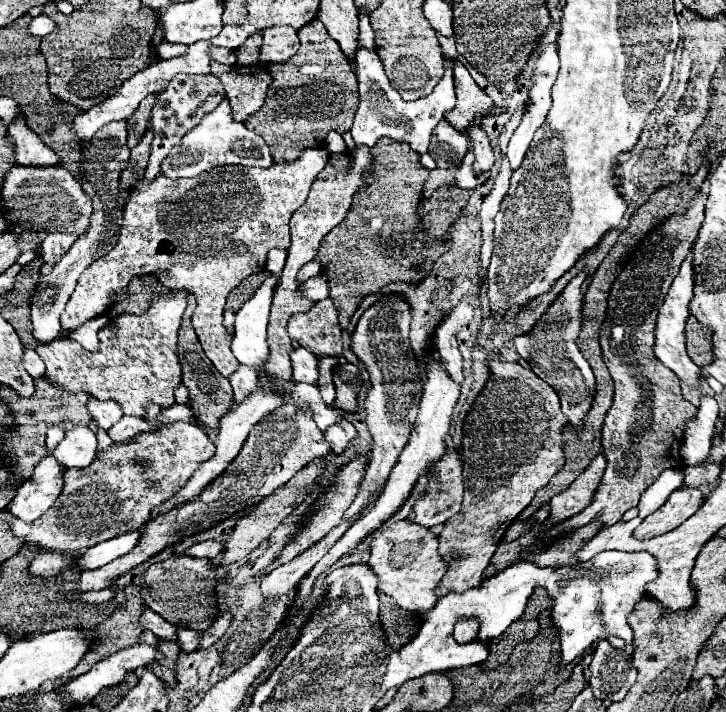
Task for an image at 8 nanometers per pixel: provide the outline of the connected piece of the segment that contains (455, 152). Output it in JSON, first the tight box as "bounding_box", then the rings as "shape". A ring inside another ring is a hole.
{"bounding_box":[428,119,468,169],"shape":[[[442,119],[436,125],[428,147],[428,153],[436,161],[436,165],[442,169],[456,167],[466,151],[468,151],[466,135],[462,131],[456,131],[446,119]]]}

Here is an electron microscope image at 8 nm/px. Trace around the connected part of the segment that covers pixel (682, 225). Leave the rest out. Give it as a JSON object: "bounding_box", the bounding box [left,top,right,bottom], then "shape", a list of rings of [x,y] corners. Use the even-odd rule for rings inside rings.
{"bounding_box":[538,189,706,545],"shape":[[[696,189],[682,215],[672,215],[648,231],[648,235],[622,263],[622,269],[610,287],[608,311],[600,327],[602,357],[614,381],[614,403],[606,413],[602,427],[602,447],[608,459],[606,473],[592,505],[566,519],[562,529],[550,531],[550,535],[538,541],[538,545],[562,535],[564,531],[574,531],[592,519],[602,521],[602,527],[620,521],[630,507],[638,505],[640,495],[658,479],[664,469],[684,467],[684,461],[680,461],[680,443],[686,421],[696,417],[696,407],[682,397],[678,377],[660,365],[660,361],[656,361],[654,327],[658,309],[664,303],[682,261],[698,237],[704,219],[704,205],[706,195]],[[614,327],[624,329],[622,341],[614,341],[610,337]]]}

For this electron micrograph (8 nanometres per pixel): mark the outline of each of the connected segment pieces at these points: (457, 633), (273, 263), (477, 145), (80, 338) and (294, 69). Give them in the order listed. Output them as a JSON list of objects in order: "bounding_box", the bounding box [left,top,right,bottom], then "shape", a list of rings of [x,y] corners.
[{"bounding_box":[454,619,478,645],"shape":[[[462,619],[454,627],[454,639],[460,645],[472,643],[478,637],[478,623],[474,619]]]},{"bounding_box":[266,249,286,277],"shape":[[[272,249],[270,253],[268,253],[268,261],[266,261],[266,269],[272,273],[272,275],[276,275],[276,277],[280,277],[280,273],[282,273],[282,265],[284,265],[284,261],[286,261],[286,251],[284,249]]]},{"bounding_box":[468,123,494,173],"shape":[[[474,123],[468,131],[468,139],[472,143],[472,153],[474,153],[474,171],[476,173],[482,173],[482,171],[488,171],[492,165],[494,165],[494,151],[490,147],[490,141],[486,137],[486,133],[480,129],[478,123]]]},{"bounding_box":[68,315,108,353],"shape":[[[100,315],[100,317],[94,317],[92,321],[84,323],[80,329],[76,329],[76,333],[70,333],[68,337],[78,341],[84,349],[96,353],[98,345],[100,345],[100,341],[98,341],[98,329],[102,329],[104,325],[108,325],[108,317]]]},{"bounding_box":[244,19,358,163],"shape":[[[314,19],[306,23],[298,35],[300,49],[290,61],[266,65],[266,71],[272,77],[266,101],[258,113],[244,121],[250,131],[258,133],[266,141],[276,163],[294,161],[300,157],[300,149],[320,147],[326,133],[332,129],[338,133],[348,131],[358,109],[356,75],[352,63],[346,59],[340,45],[328,35],[326,27]]]}]

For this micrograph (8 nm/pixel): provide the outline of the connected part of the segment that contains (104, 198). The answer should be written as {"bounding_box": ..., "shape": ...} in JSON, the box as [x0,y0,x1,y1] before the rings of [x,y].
{"bounding_box":[30,121,130,345],"shape":[[[126,121],[106,125],[104,129],[100,129],[96,133],[96,137],[116,137],[116,139],[102,139],[102,141],[82,147],[78,181],[82,181],[84,193],[92,197],[94,211],[90,217],[90,229],[88,229],[88,233],[84,233],[84,237],[80,235],[76,239],[76,243],[70,247],[70,251],[56,265],[52,265],[48,269],[48,273],[42,269],[40,283],[36,285],[36,291],[32,293],[32,301],[30,301],[30,319],[32,319],[32,327],[34,327],[32,335],[42,345],[50,343],[52,339],[56,339],[60,335],[60,331],[62,331],[60,315],[76,287],[80,273],[96,257],[102,257],[104,253],[108,253],[108,249],[112,249],[112,245],[118,239],[118,229],[120,229],[122,211],[124,211],[124,199],[118,189],[118,177],[120,177],[120,171],[128,165],[128,153],[130,153],[130,149],[126,147]]]}

